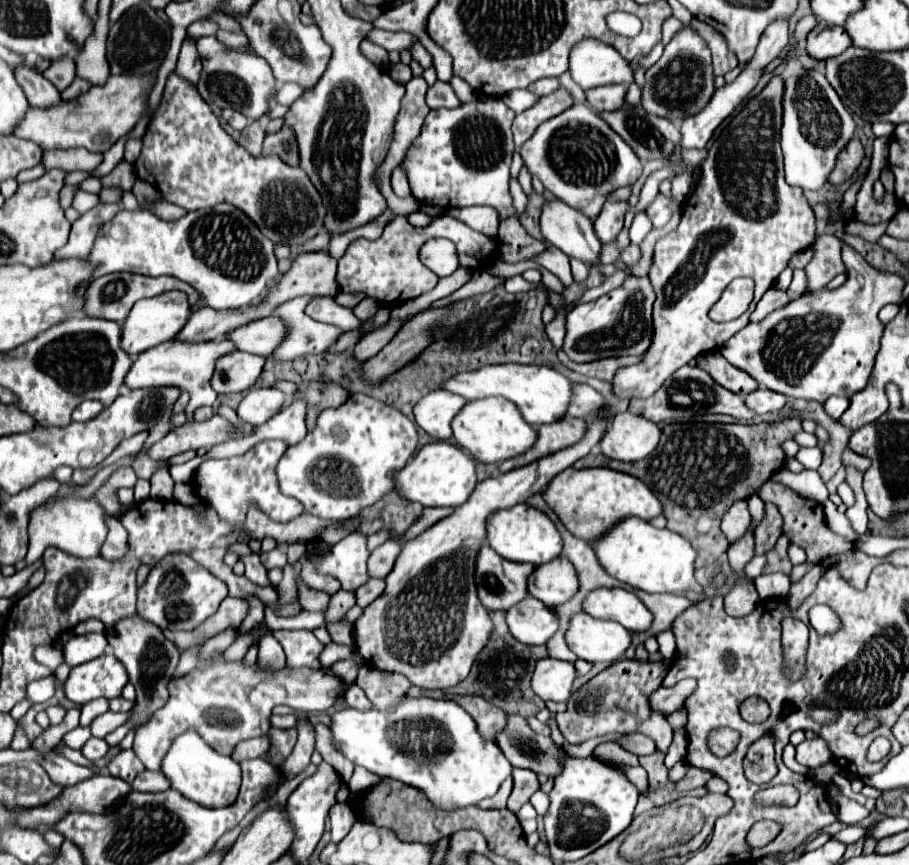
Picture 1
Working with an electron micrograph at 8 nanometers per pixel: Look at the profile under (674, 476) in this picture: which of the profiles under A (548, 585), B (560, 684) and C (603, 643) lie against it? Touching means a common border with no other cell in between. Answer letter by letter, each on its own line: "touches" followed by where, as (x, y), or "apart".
A: apart
B: apart
C: apart

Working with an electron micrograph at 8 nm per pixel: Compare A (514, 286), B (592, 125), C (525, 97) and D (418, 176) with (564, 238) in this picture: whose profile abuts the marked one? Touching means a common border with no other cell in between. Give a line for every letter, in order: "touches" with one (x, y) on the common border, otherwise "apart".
A: apart
B: touches (574, 208)
C: apart
D: apart

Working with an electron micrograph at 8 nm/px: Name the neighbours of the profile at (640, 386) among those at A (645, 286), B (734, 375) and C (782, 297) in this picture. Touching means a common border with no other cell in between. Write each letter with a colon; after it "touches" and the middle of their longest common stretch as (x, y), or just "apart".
A: touches (651, 313)
B: touches (706, 352)
C: touches (761, 298)

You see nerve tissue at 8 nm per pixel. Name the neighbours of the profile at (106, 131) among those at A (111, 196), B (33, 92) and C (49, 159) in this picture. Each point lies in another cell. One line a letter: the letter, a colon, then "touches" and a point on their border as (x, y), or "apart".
A: apart
B: touches (47, 107)
C: touches (74, 147)

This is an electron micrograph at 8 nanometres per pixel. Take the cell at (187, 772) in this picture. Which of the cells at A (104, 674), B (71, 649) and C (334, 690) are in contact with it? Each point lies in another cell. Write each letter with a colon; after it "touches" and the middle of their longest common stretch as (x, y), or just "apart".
A: apart
B: apart
C: touches (201, 738)

